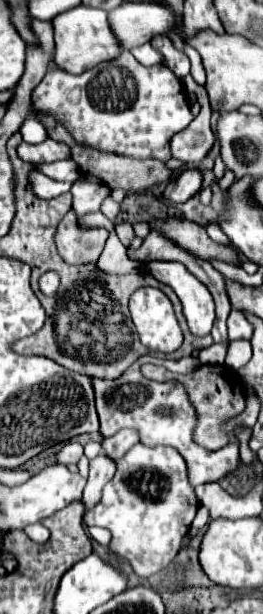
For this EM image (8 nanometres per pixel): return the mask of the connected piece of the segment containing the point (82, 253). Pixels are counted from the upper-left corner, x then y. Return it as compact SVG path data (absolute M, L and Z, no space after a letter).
M68 211L62 219L58 233L56 233L56 245L66 263L88 263L96 261L104 249L104 243L108 239L106 229L90 229L80 231L76 225L74 211Z

